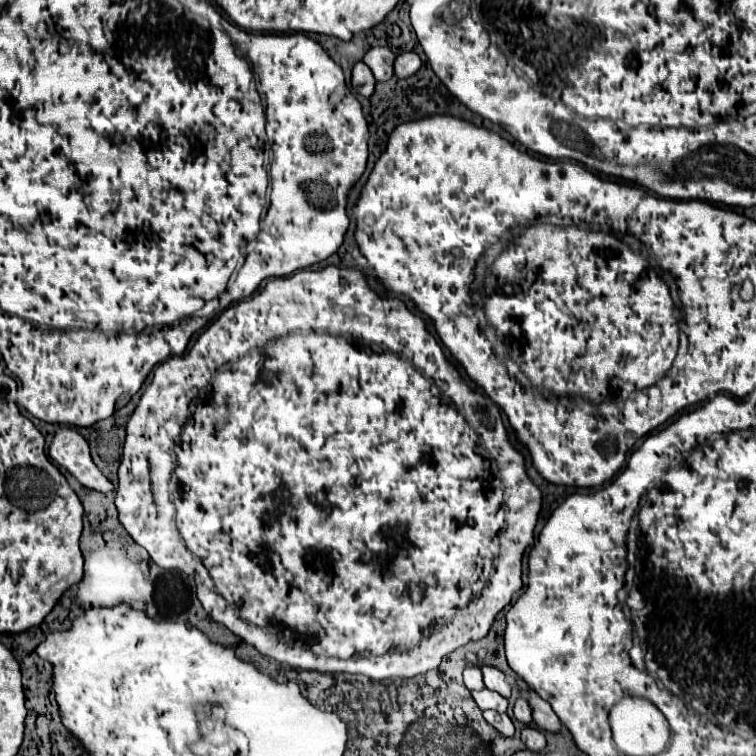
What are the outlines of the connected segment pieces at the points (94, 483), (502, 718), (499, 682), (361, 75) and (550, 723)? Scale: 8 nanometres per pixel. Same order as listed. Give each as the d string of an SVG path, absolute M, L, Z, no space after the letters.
M61 428L49 446L49 456L57 466L65 468L71 476L75 476L85 488L105 494L113 492L113 484L93 464L89 444L77 430Z
M487 710L487 712L483 712L483 716L485 716L485 720L487 720L499 734L503 734L503 736L513 736L515 728L513 728L513 722L511 722L511 718L509 718L507 714L497 714L497 712Z
M483 666L481 668L483 672L483 682L485 682L485 688L501 694L503 698L509 698L511 696L511 684L507 680L507 676L497 670L497 668L491 668L491 666Z
M357 62L353 66L353 76L351 76L351 86L357 94L369 98L375 90L375 78L373 78L373 72L367 68L367 64L363 62Z
M529 690L527 702L529 702L531 710L533 710L533 720L535 720L537 726L541 726L541 728L545 728L545 730L549 730L549 732L557 732L557 730L561 728L559 718L555 716L555 712L551 710L551 706L549 706L547 700L539 698L533 690Z

